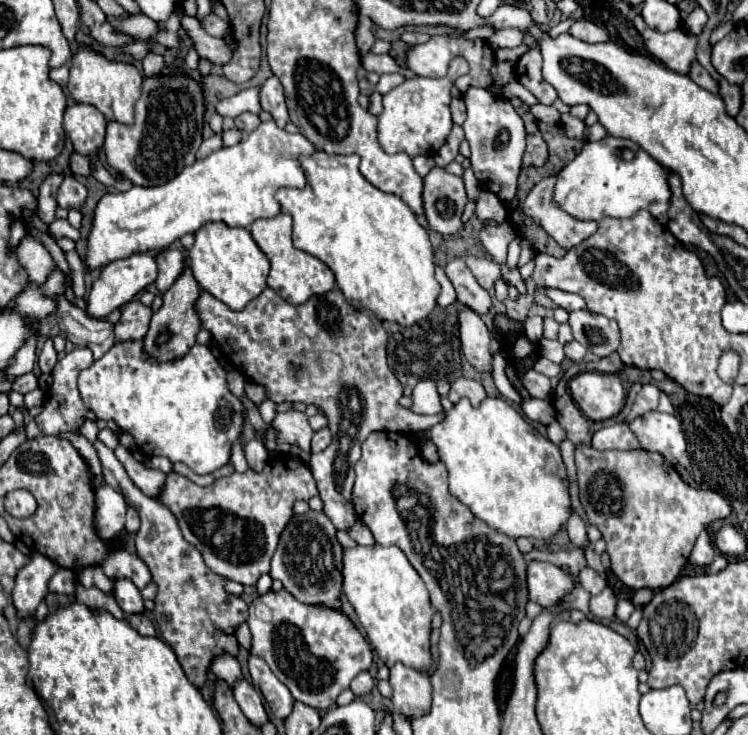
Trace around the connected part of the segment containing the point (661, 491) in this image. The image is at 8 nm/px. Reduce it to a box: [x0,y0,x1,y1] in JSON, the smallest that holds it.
[576,445,732,591]

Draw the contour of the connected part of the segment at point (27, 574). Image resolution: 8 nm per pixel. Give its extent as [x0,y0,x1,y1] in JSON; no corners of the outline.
[12,553,58,617]

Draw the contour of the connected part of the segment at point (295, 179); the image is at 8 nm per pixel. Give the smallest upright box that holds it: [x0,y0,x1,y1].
[82,121,314,271]

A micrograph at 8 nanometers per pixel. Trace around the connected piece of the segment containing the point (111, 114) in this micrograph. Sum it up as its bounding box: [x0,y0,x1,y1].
[68,49,142,125]

